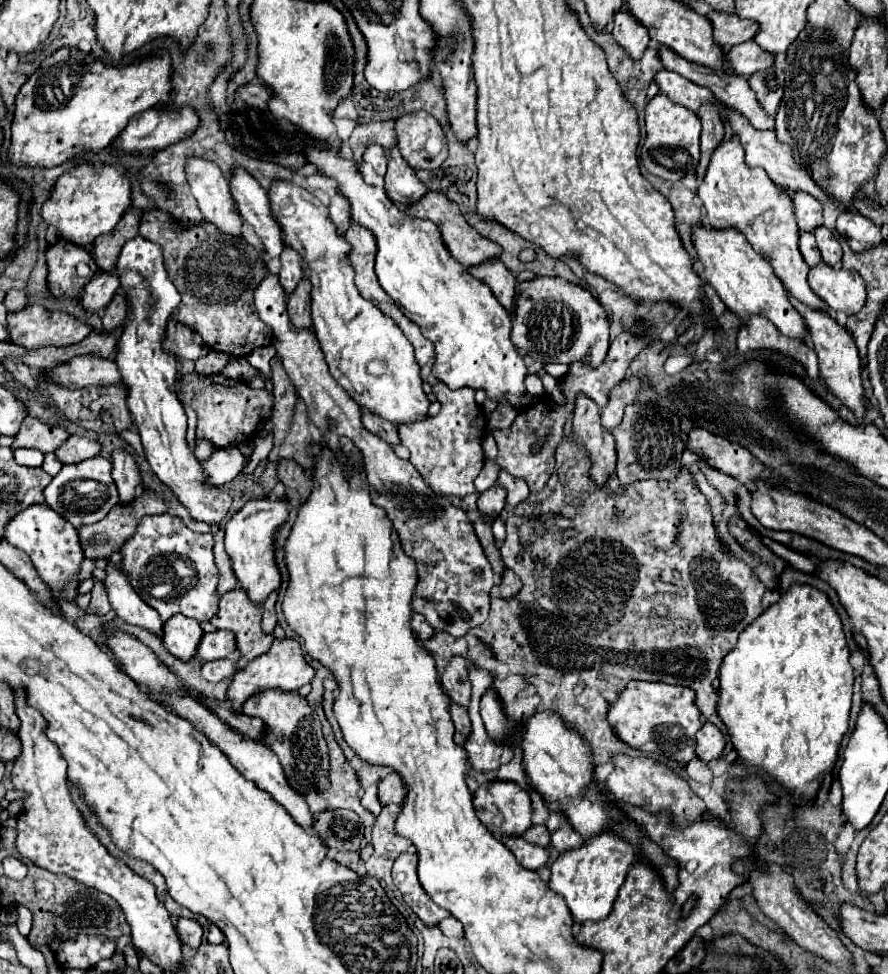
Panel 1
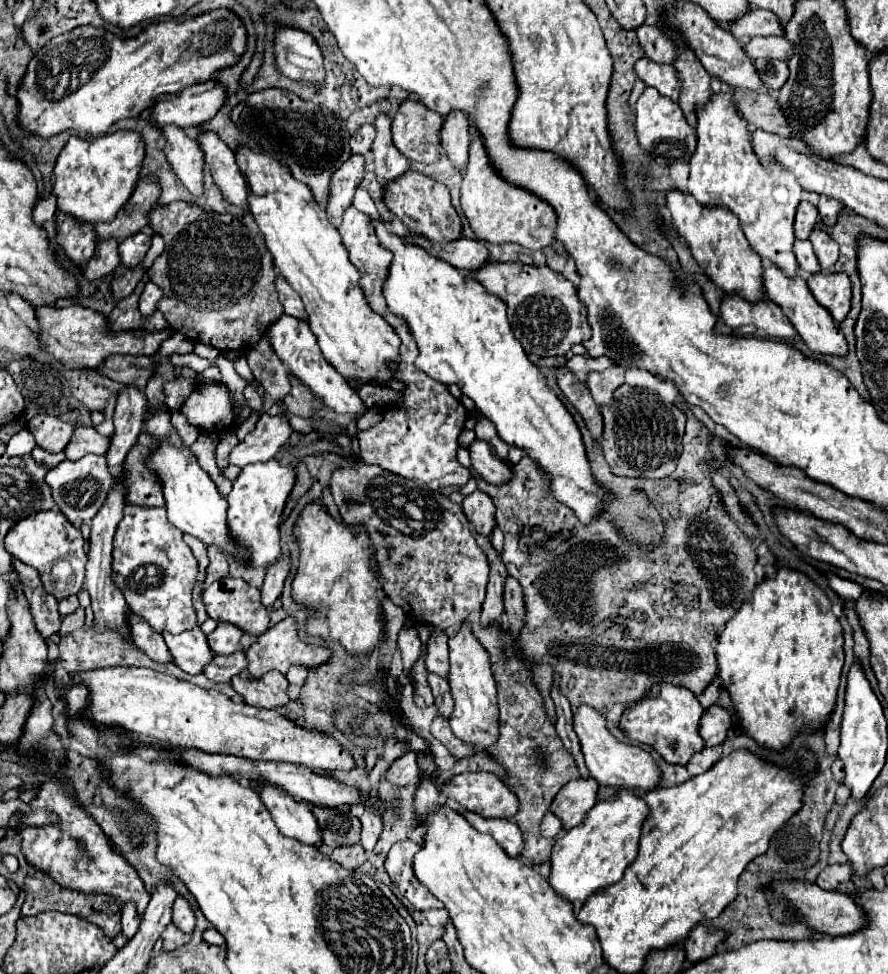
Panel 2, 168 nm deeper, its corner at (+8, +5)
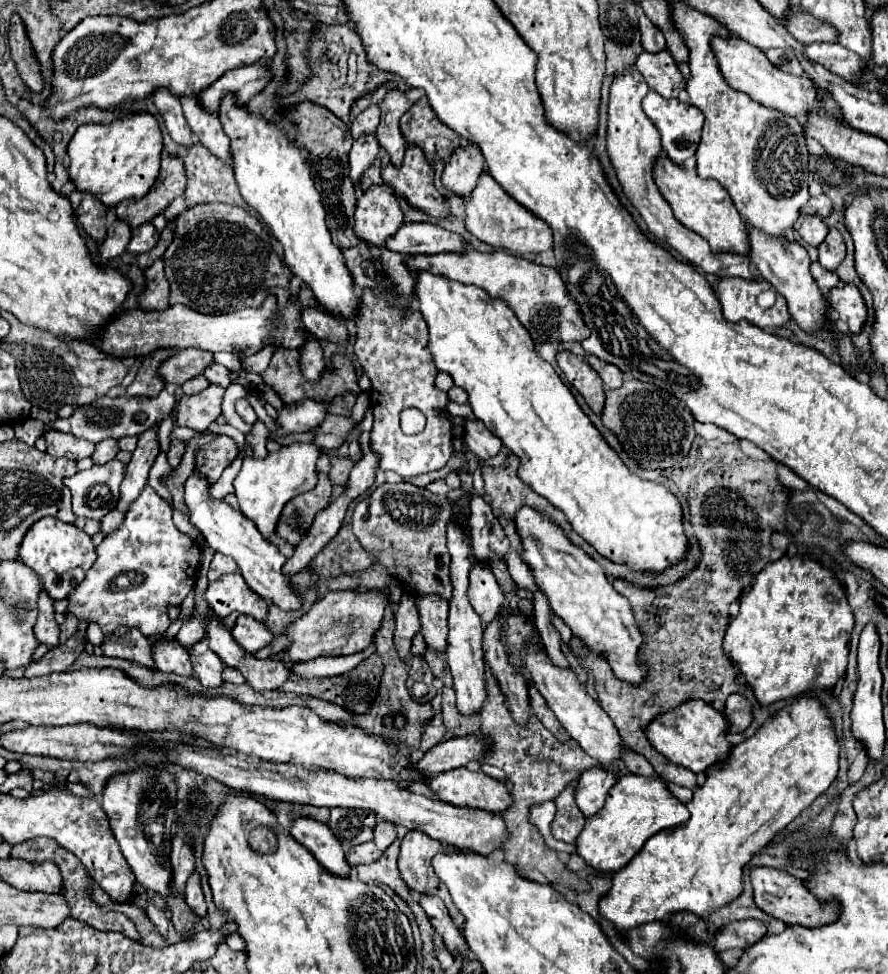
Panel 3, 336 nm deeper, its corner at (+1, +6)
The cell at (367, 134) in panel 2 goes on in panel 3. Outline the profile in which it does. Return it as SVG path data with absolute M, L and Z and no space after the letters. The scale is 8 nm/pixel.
M369 106L351 124L351 136L353 136L353 140L359 140L365 134L375 134L377 124L379 124L379 106Z

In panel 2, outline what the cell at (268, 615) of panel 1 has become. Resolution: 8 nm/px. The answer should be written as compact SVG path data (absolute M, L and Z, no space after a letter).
M282 553L280 561L276 561L274 565L268 567L264 585L260 589L262 591L262 603L266 607L270 607L278 599L278 595L282 593L282 587L284 587L288 573L290 573L290 557L288 557L288 553Z

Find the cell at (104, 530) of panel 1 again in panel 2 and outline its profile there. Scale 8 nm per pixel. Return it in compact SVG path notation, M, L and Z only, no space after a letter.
M134 445L126 457L122 469L124 485L128 489L126 501L134 505L146 505L146 507L164 507L165 500L160 491L160 483L156 483L156 475L152 475L152 471L144 467L144 459L148 459L148 451L150 447Z

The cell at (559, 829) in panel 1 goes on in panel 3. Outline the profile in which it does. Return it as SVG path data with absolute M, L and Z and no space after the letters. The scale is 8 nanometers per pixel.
M591 768L581 774L575 788L575 802L585 818L593 816L603 808L607 792L615 784L615 780L615 774L603 768Z

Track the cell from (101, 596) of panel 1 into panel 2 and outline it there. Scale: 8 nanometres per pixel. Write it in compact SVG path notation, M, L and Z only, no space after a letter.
M78 609L76 613L72 613L72 615L68 615L68 617L62 619L62 627L60 627L58 635L66 637L66 635L70 635L74 629L78 629L82 625L84 625L84 609Z

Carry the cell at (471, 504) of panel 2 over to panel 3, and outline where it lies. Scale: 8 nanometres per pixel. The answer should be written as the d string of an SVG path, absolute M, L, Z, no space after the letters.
M473 496L469 502L471 514L467 520L467 526L471 530L471 546L473 546L473 558L477 562L489 562L491 550L499 554L499 558L507 558L509 540L503 532L503 526L499 518L493 514L491 506L481 498Z

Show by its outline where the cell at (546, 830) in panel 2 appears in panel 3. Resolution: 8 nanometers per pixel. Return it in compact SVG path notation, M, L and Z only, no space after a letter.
M571 782L567 790L559 794L559 798L555 798L557 814L555 814L555 820L551 822L551 834L557 840L571 842L571 844L575 842L575 838L579 836L579 830L583 830L583 824L585 824L581 810L575 806L573 788L575 788L575 782Z

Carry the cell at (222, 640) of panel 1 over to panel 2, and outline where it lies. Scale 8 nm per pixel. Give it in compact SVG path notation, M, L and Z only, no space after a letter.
M218 623L218 627L208 635L208 643L214 653L234 653L240 651L240 637L244 635L242 629L238 629L232 623Z

